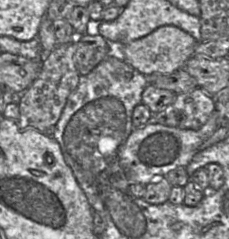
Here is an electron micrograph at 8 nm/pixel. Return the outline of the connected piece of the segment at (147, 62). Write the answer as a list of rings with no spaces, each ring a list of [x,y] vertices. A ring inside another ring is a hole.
[[[165,25],[127,45],[110,43],[110,53],[122,46],[125,62],[143,75],[169,75],[183,68],[187,60],[194,55],[196,44],[197,41],[184,30],[173,25]]]

